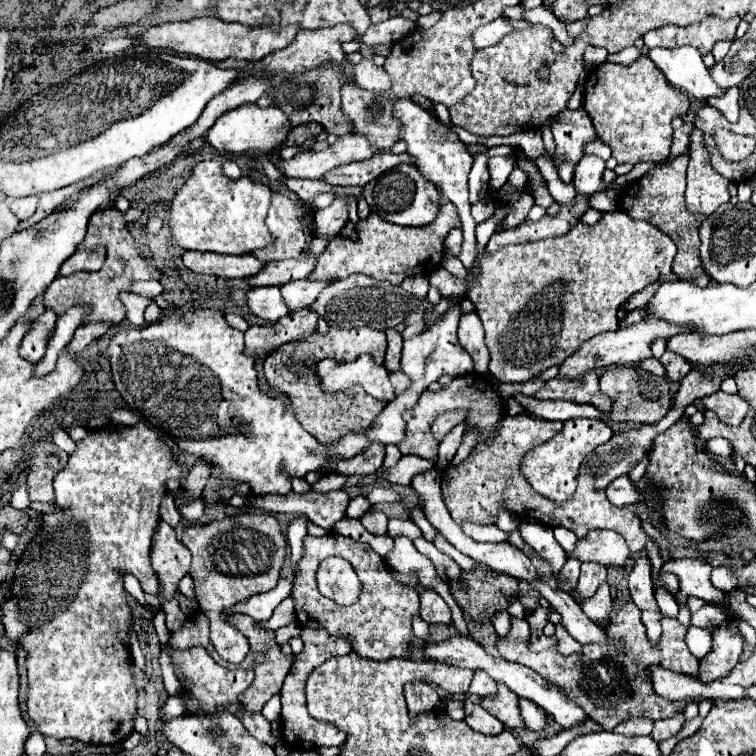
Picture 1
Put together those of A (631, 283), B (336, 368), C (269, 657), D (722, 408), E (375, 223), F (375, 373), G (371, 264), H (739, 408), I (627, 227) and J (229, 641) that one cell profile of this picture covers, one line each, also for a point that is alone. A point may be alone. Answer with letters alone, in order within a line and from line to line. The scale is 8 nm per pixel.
A I
B F
C
D H
E G
J

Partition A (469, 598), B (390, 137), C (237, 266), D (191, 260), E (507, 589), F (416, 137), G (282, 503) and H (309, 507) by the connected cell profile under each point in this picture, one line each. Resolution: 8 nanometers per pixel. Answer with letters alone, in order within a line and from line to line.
A E
B
C D
F
G H

